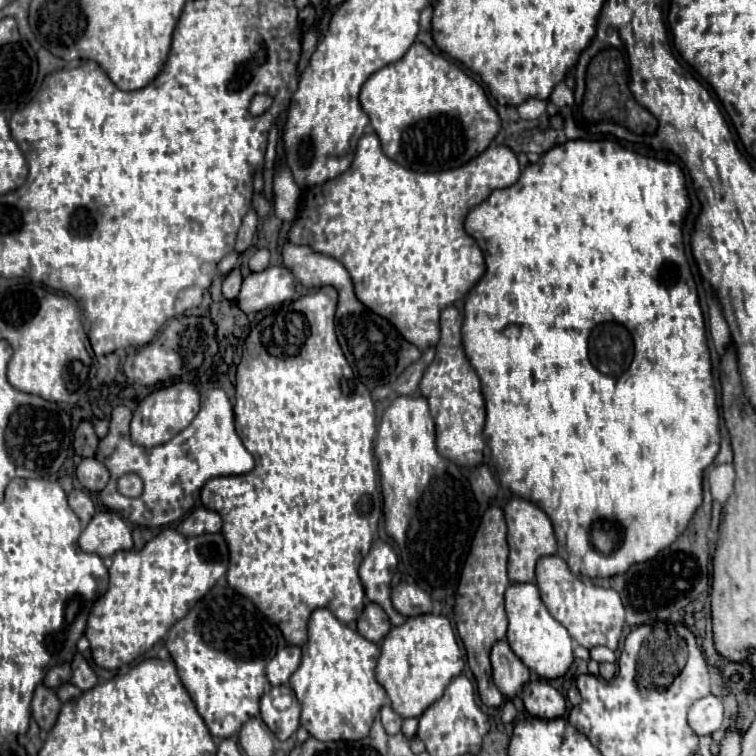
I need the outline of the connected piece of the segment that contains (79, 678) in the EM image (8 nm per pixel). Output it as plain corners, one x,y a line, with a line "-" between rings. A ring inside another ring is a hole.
76,654
74,660
72,660
72,678
70,678
70,682
74,686
78,686
80,690
90,690
98,682
96,674
88,666
88,662
82,658
82,654

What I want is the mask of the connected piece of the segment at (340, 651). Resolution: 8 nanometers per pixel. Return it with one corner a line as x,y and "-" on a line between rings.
326,608
312,612
308,620
308,636
302,662
290,676
290,688
302,704
300,724
318,740
366,738
386,700
384,688
374,678
380,648
336,620
336,616

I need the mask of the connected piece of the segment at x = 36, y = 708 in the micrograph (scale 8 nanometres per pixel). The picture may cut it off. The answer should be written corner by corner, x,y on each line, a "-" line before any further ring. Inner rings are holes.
44,684
38,686
38,690
34,692
34,700
32,700
32,718
36,720
36,724
40,726
42,732
48,732
60,712
60,700
56,698
56,692
46,688

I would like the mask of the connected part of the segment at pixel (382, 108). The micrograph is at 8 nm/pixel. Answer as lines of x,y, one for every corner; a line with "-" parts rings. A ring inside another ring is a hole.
414,42
398,62
380,68
364,82
360,90
360,106
368,114
370,124
380,138
384,154
400,166
416,172
442,172
458,168
486,150
500,130
498,112
490,106
480,84
444,56
430,52
422,42

